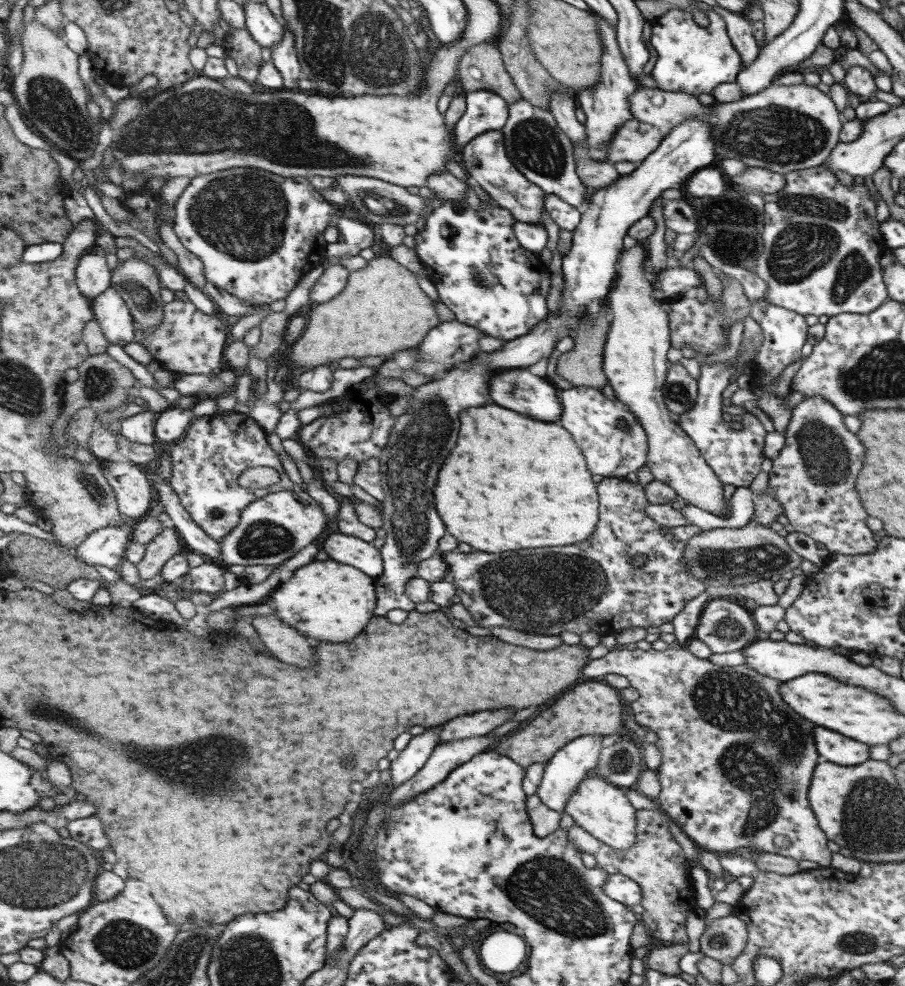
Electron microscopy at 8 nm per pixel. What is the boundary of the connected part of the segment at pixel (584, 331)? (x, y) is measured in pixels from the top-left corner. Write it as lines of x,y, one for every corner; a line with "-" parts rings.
595,302
595,305
599,306
597,313
597,321
595,325
587,325
586,312
584,316
578,320
578,324
573,328
570,336
574,340
573,349
567,353
558,354
556,373
570,382
573,387
591,387
601,390
601,387
605,384
606,378
602,371
603,364
603,343
606,339
606,334
610,325
610,310
608,309
607,302

